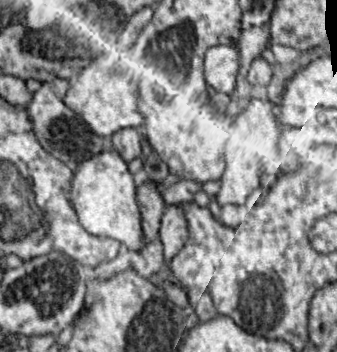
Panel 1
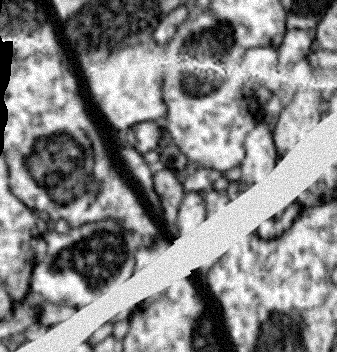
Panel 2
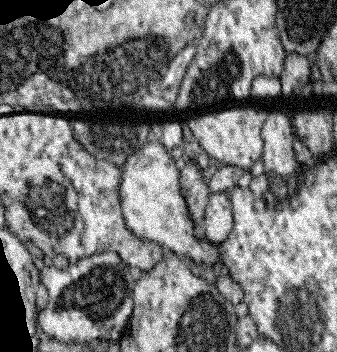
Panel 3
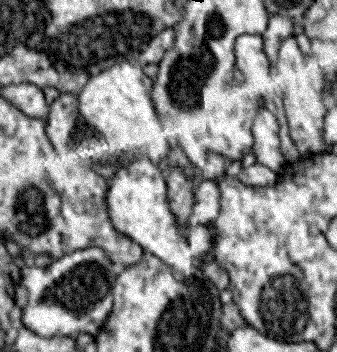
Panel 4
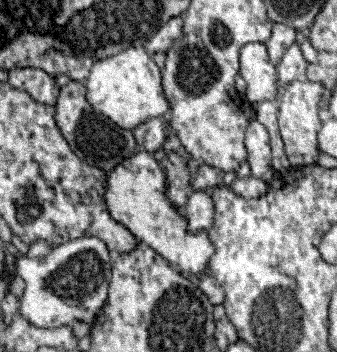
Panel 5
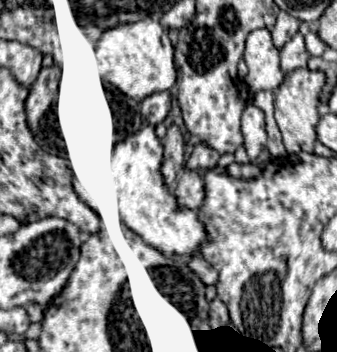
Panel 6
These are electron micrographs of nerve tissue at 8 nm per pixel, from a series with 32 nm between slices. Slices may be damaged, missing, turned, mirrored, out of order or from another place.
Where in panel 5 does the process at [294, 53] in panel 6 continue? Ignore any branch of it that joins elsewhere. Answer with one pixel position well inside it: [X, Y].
[293, 66]

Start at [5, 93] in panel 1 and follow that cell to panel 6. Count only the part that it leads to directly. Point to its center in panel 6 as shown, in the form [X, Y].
[27, 64]

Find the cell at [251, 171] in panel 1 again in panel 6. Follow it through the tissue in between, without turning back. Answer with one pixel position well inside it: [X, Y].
[254, 119]

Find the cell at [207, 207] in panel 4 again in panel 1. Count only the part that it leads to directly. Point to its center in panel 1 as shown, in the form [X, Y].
[174, 232]

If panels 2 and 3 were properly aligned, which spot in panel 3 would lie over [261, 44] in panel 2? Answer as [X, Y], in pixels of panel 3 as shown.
[264, 73]

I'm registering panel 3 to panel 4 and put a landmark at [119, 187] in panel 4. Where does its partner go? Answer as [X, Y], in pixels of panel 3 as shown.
[134, 178]

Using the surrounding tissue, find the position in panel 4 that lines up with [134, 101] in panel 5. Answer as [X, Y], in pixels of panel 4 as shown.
[127, 115]

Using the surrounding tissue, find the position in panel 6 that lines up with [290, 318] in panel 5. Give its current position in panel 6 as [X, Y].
[271, 307]

